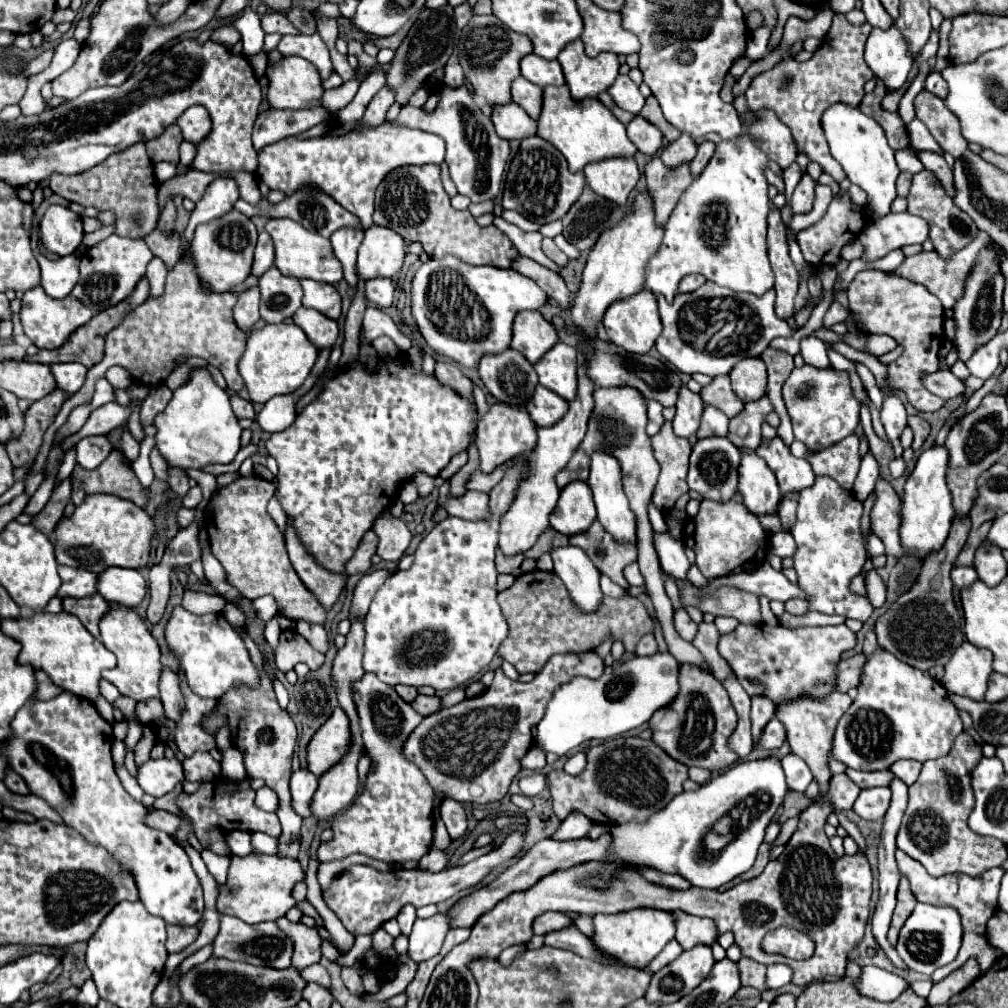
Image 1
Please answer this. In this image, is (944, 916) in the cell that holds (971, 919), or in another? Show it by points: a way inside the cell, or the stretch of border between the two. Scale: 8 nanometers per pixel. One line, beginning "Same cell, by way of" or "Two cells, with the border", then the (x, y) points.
Two cells, with the border (919, 901), (954, 907), (956, 910), (959, 910), (962, 917), (963, 940), (958, 956), (956, 956), (952, 963), (938, 968), (931, 976)

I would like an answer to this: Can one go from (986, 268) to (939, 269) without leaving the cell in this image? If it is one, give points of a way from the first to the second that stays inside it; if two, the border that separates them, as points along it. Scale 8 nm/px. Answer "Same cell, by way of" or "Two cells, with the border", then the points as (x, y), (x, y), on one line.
Two cells, with the border (953, 309), (958, 300), (963, 298), (967, 277), (970, 277), (970, 274), (973, 272), (980, 254), (984, 250), (994, 248)

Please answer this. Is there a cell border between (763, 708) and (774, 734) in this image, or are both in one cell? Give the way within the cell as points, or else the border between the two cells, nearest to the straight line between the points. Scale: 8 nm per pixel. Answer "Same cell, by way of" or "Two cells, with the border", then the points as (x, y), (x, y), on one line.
Two cells, with the border (755, 741), (757, 741), (757, 739), (760, 737), (760, 734), (762, 733), (762, 730), (765, 729), (766, 724), (773, 717), (775, 717)

